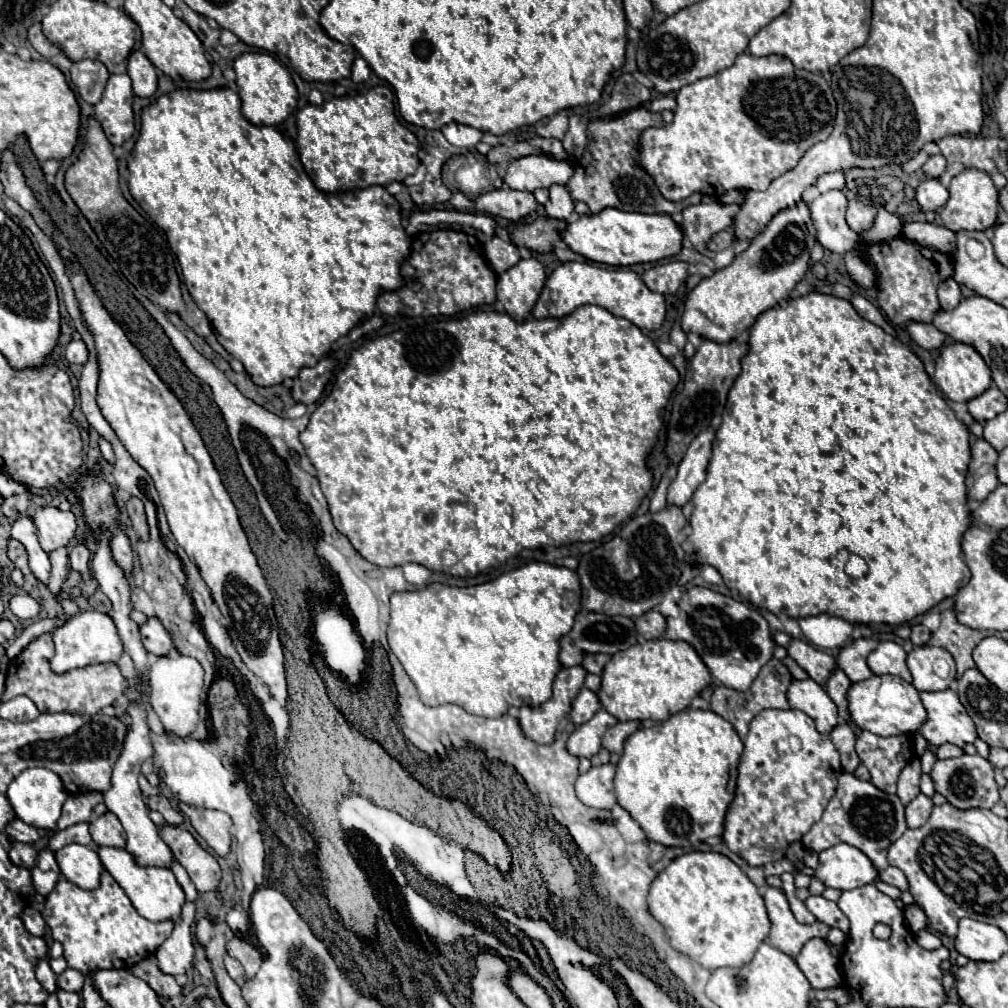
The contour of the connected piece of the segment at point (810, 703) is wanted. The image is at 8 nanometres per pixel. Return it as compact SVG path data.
M812 678L792 680L786 692L790 708L802 710L816 722L816 730L820 734L828 734L838 724L838 708L824 690L824 686L816 684Z

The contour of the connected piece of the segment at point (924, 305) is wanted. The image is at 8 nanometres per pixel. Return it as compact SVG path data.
M902 236L884 244L874 244L864 248L864 256L876 268L878 306L894 326L904 328L910 320L932 322L934 314L940 310L936 288L940 280L946 280L954 272L950 256L908 242Z

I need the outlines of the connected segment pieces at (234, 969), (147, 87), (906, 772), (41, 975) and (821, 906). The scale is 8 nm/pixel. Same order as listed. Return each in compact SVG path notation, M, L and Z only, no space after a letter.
M226 956L226 958L224 958L224 964L226 964L228 974L230 974L234 980L240 980L240 978L244 976L244 968L242 968L242 964L240 964L238 960L234 960L232 956Z
M134 50L128 58L128 76L132 80L132 90L140 98L148 98L156 92L156 68L154 64L144 56L144 52Z
M914 758L900 774L900 780L898 780L898 798L902 800L902 804L910 804L918 794L920 794L920 774L922 774L922 768L920 768L920 760Z
M40 960L38 966L36 966L36 978L38 982L48 990L48 992L56 992L58 986L56 986L56 974L52 972L48 960Z
M808 896L806 898L806 908L816 916L818 922L830 926L830 928L840 928L844 934L848 934L848 920L842 914L842 910L838 908L836 902L826 900L824 896Z

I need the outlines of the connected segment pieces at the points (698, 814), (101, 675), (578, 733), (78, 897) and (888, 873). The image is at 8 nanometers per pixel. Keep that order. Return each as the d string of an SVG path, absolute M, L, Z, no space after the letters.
M686 708L670 716L662 724L642 728L626 738L614 776L618 804L630 812L630 816L640 824L648 840L664 846L684 848L694 846L696 842L708 840L712 836L720 836L726 808L734 798L738 758L742 750L742 740L728 720L722 720L722 716L712 710Z
M50 632L32 640L14 660L10 660L6 672L6 688L2 696L10 700L12 696L24 694L38 706L40 712L82 712L86 716L92 716L98 714L104 706L112 706L128 688L128 680L120 674L120 668L112 662L56 674L50 668L52 656L54 656L54 642Z
M598 710L586 724L578 726L568 742L566 742L566 750L572 754L572 756L578 756L578 758L592 758L600 748L602 748L602 734L606 732L608 724L616 724L618 720L608 714L606 710Z
M104 870L100 888L82 890L64 876L48 894L42 918L52 928L52 938L64 946L64 958L70 968L80 970L84 976L92 970L104 968L130 968L140 960L152 956L158 946L172 934L174 922L150 922L142 918L132 906L120 884Z
M888 866L888 868L880 874L880 878L882 878L886 884L892 884L892 886L896 886L896 888L900 888L900 890L906 890L906 888L908 888L908 880L906 880L904 872L898 870L898 868L894 868L894 866Z

